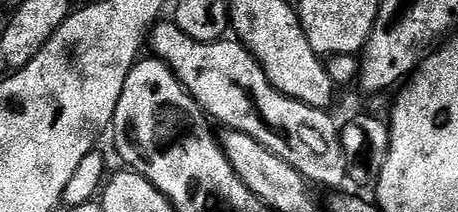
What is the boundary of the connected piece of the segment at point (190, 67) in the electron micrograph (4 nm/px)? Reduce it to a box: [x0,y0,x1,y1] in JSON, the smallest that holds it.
[149,21,348,189]

